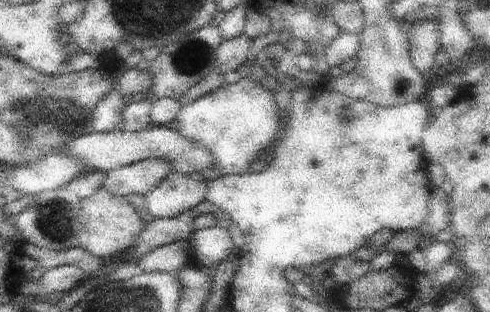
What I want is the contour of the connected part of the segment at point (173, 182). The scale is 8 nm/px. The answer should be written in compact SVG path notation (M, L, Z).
M171 170L155 190L143 196L143 202L153 218L175 218L205 202L209 186L201 174L183 176Z

